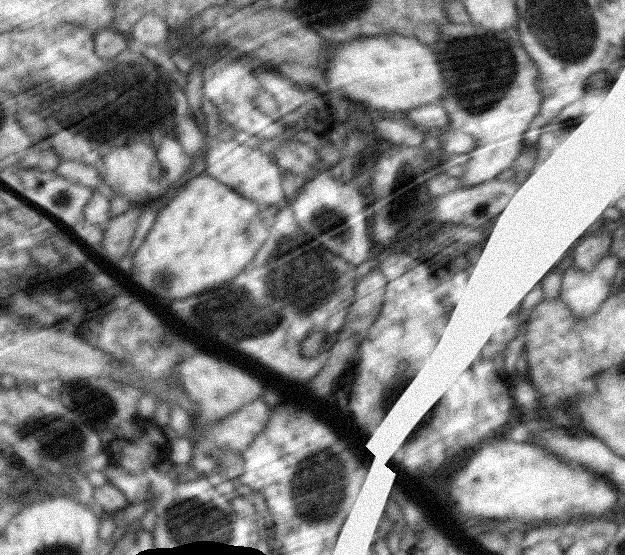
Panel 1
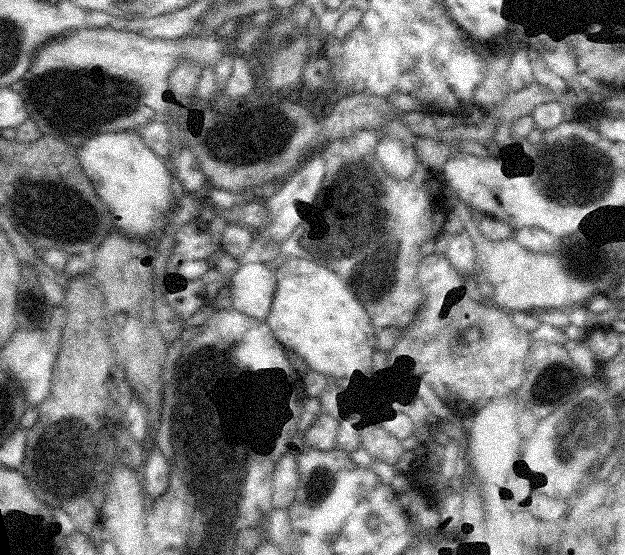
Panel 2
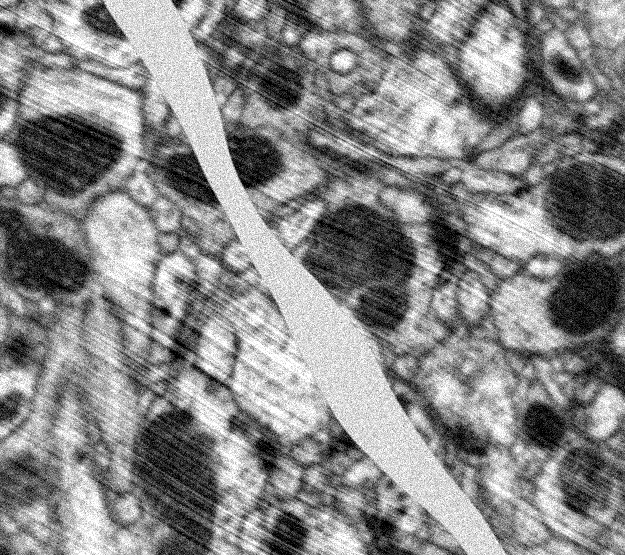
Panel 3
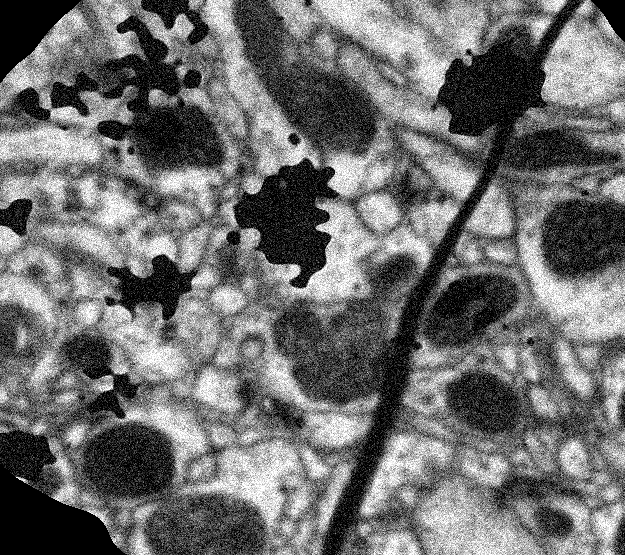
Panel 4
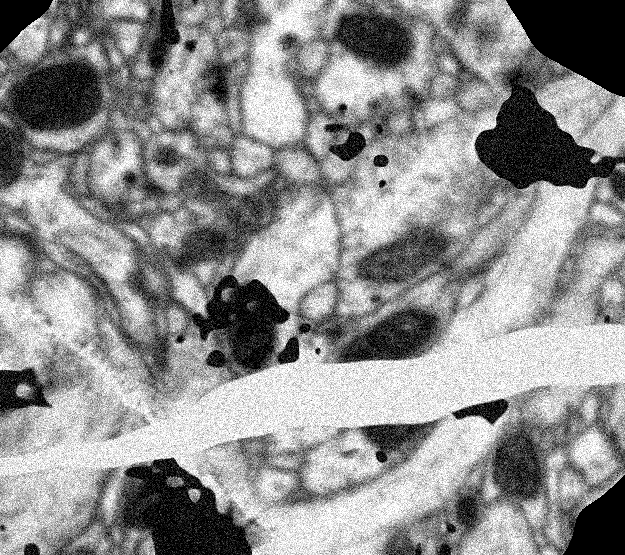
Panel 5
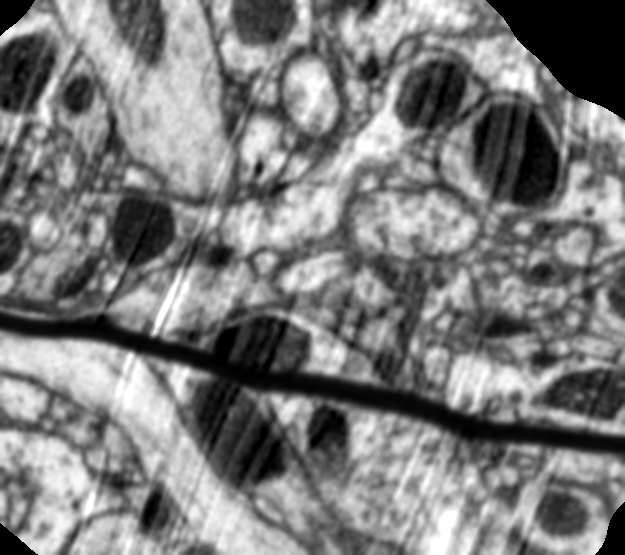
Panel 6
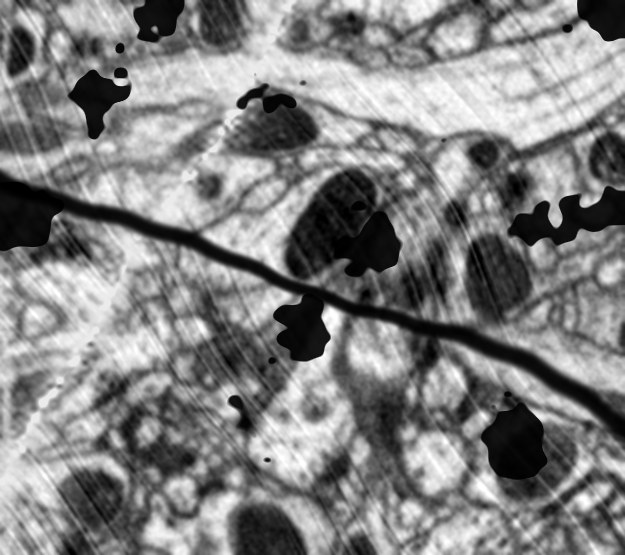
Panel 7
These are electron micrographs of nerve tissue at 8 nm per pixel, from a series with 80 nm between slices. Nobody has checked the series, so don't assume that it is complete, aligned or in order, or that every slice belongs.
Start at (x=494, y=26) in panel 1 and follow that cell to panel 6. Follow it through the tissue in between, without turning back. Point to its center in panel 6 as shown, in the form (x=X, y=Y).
(x=21, y=400)

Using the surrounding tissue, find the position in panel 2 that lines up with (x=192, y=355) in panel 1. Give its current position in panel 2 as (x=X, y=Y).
(x=482, y=307)

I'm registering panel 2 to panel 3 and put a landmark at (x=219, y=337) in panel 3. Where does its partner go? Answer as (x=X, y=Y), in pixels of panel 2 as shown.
(x=252, y=282)

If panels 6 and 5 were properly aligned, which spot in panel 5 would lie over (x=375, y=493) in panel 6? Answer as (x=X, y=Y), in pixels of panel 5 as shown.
(x=429, y=217)

